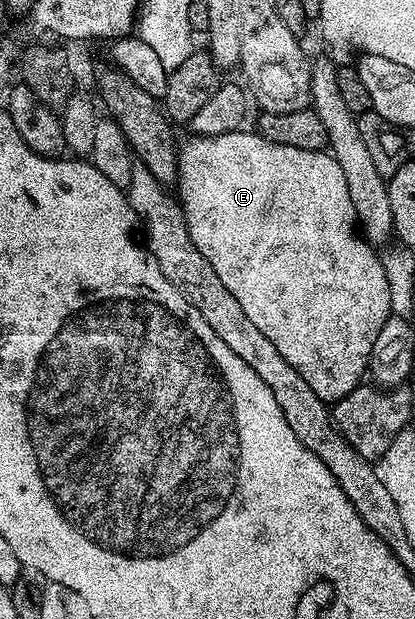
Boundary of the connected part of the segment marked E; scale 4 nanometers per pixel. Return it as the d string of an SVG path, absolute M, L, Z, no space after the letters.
M236 131L225 135L213 135L212 137L192 136L192 141L182 142L179 149L179 175L177 186L179 194L177 200L183 207L185 223L189 227L189 235L193 243L197 243L197 251L209 259L209 267L217 271L217 279L229 287L229 295L241 303L241 311L249 315L250 321L261 330L261 335L285 355L289 367L293 367L317 391L317 395L323 401L334 403L349 395L364 380L371 363L371 352L377 335L381 335L381 327L393 315L389 301L389 280L386 278L384 258L375 253L376 250L367 242L357 228L355 212L353 211L353 199L349 199L349 186L345 183L345 175L337 159L327 151L305 151L301 147L285 147L279 143L273 143L269 139L260 136L257 131L243 133Z

